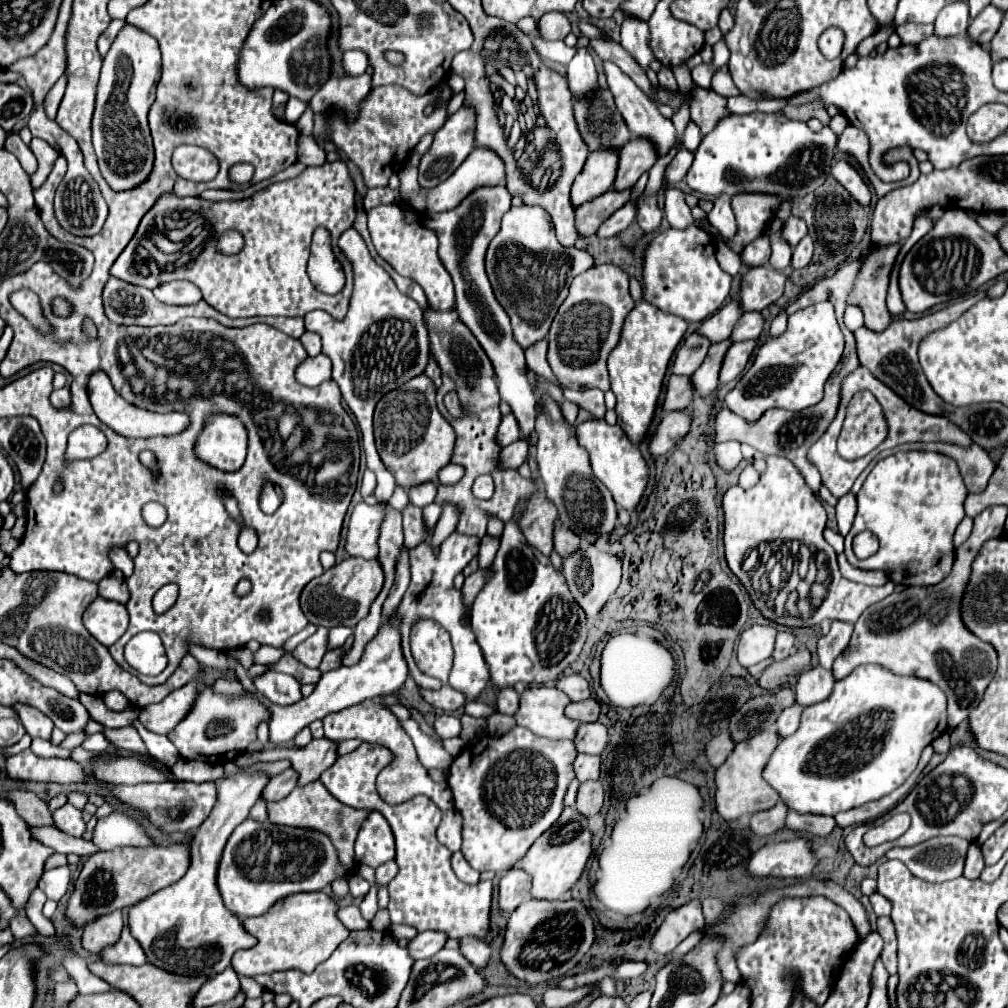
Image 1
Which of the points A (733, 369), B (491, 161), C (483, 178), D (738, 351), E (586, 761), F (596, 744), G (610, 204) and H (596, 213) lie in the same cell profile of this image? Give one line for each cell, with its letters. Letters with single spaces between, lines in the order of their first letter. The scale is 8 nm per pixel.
A D
B C
E
F
G H

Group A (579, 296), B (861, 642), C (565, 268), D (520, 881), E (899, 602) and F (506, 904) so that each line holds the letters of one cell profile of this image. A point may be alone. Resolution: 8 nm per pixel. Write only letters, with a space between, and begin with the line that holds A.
A
B E
C
D F

